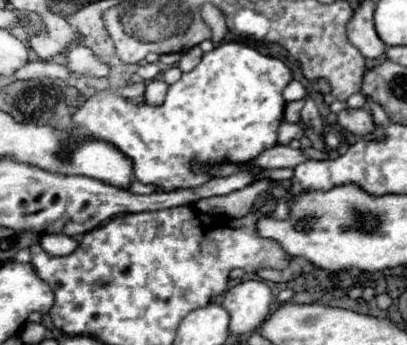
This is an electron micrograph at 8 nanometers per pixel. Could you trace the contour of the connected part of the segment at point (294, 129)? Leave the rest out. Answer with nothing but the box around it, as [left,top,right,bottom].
[277,120,305,144]

